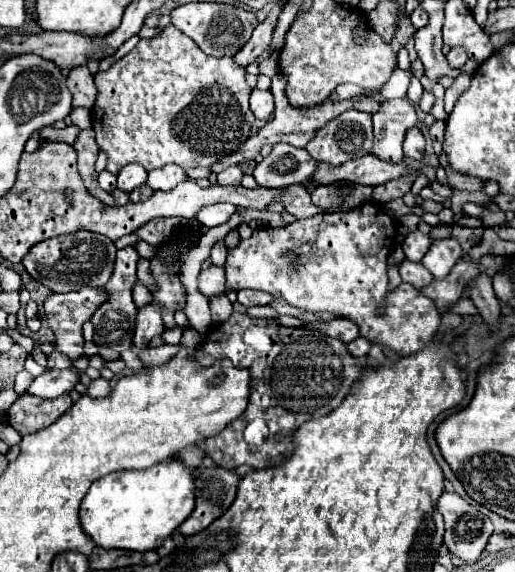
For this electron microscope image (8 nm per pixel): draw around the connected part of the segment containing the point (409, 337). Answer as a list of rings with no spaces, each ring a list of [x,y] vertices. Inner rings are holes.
[[[374,202],[362,204],[344,214],[316,214],[306,220],[296,220],[282,228],[262,226],[256,228],[248,240],[240,240],[236,248],[228,252],[226,260],[226,286],[228,290],[262,290],[274,298],[286,300],[290,306],[306,312],[332,312],[340,318],[352,320],[360,328],[360,336],[380,348],[390,348],[400,356],[408,356],[424,348],[440,326],[440,312],[434,302],[426,298],[412,284],[400,284],[396,290],[388,288],[388,254],[396,238],[396,222]]]

